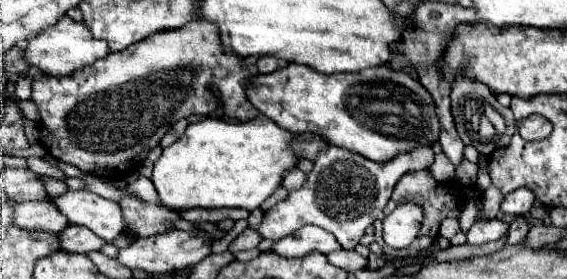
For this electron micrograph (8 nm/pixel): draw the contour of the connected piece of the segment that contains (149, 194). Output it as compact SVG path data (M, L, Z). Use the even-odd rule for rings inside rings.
M140 176L138 180L132 182L130 190L132 194L136 194L136 198L144 198L144 202L156 202L160 206L160 198L156 198L156 188L152 186L152 180Z

